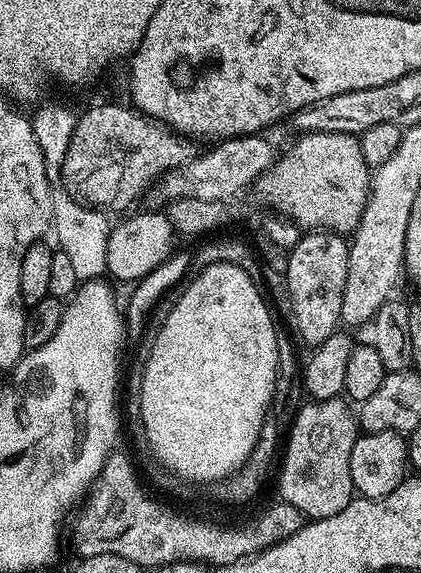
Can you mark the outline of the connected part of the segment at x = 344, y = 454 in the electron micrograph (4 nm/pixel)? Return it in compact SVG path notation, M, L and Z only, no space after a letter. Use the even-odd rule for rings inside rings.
M342 397L321 398L308 403L308 406L298 407L291 435L287 438L287 451L283 450L281 454L283 467L279 470L278 497L314 520L337 516L337 512L351 502L355 485L349 476L349 456L361 431L352 407Z

